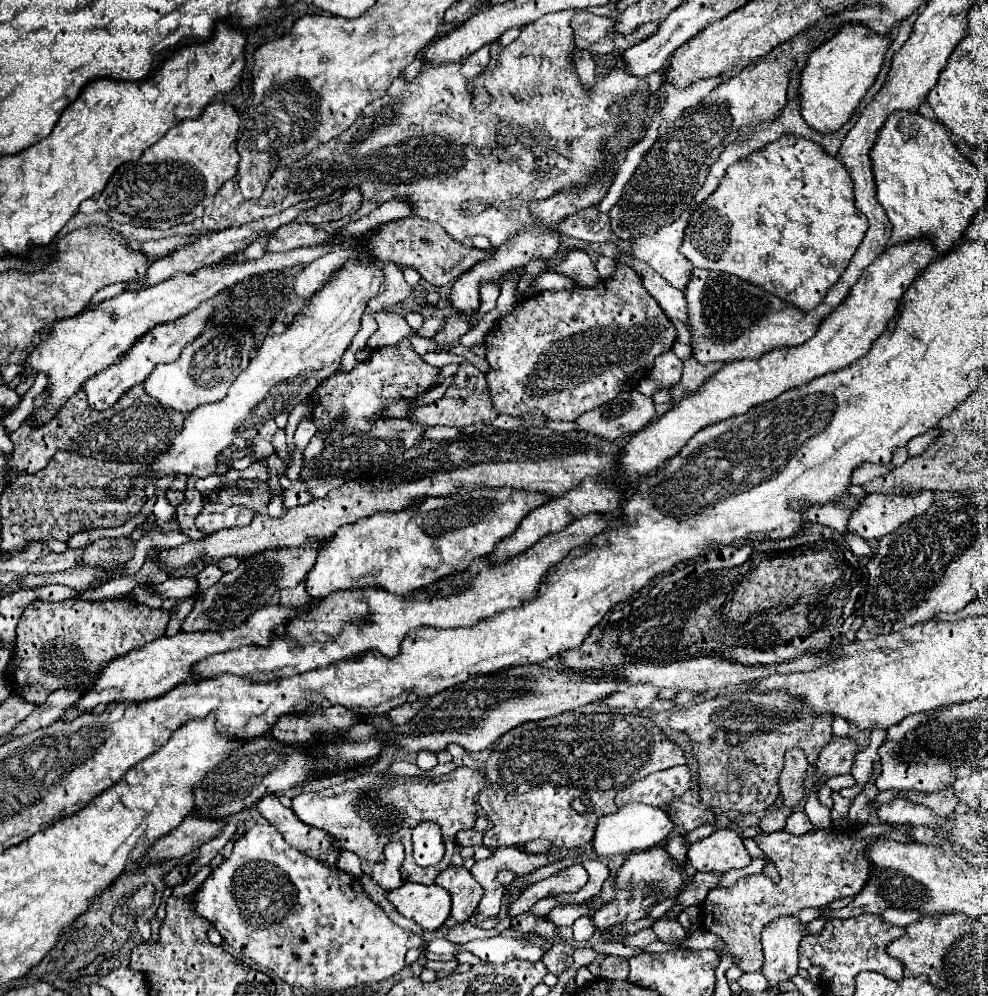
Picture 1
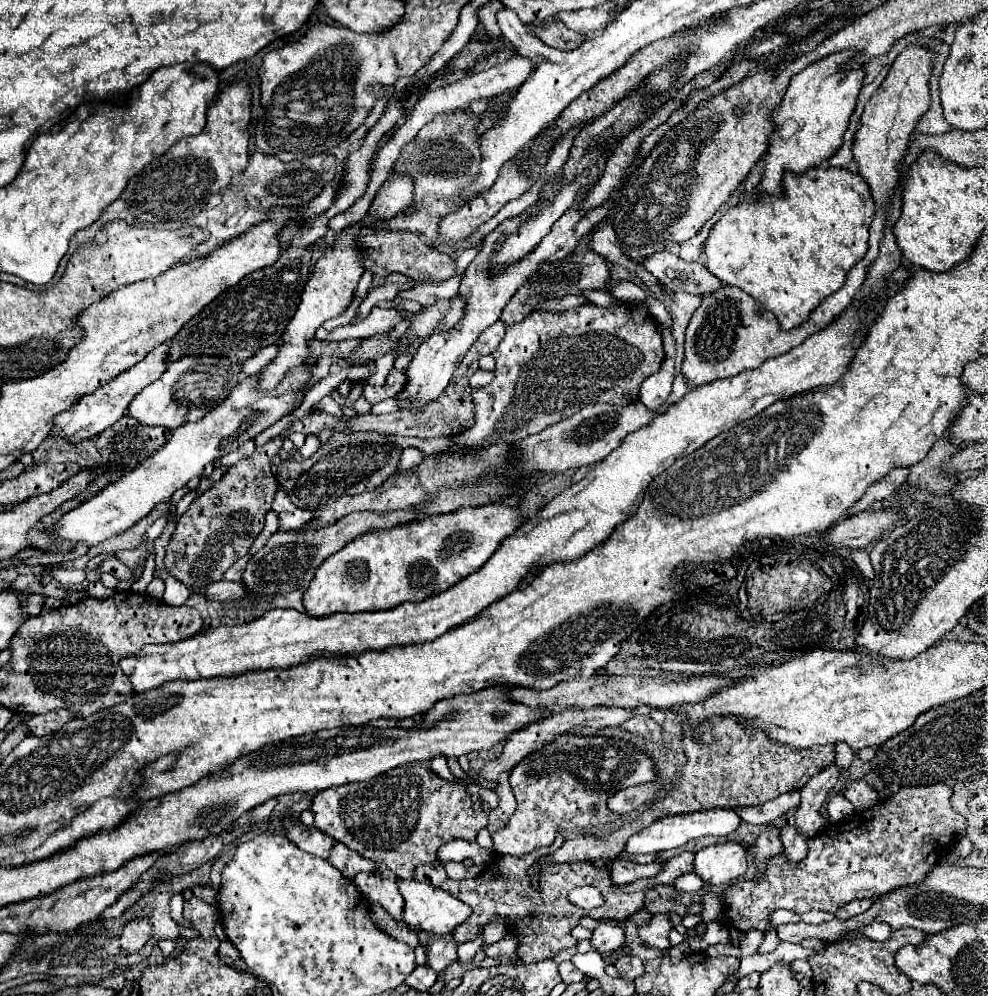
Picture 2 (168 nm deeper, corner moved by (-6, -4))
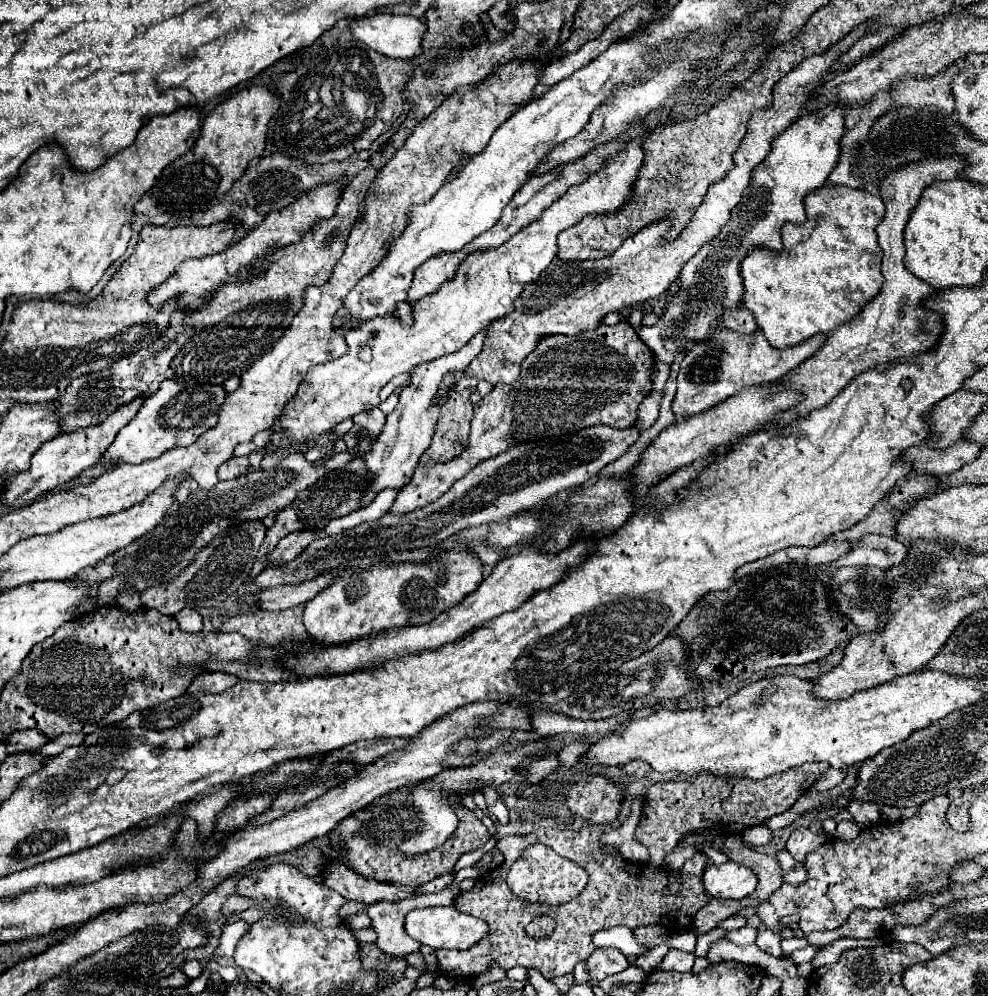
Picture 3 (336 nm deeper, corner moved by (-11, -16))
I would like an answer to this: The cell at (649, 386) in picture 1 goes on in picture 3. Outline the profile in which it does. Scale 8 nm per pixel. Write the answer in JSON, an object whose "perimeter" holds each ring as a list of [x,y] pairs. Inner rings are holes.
{"perimeter":[[[648,394],[648,396],[642,400],[642,404],[640,404],[640,408],[638,408],[638,420],[636,420],[636,424],[634,424],[636,428],[640,428],[640,432],[644,432],[646,428],[650,428],[650,426],[656,422],[660,398],[662,398],[662,394]]]}

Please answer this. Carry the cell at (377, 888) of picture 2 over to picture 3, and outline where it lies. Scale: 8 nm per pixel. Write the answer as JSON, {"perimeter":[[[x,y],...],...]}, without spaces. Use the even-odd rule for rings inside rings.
{"perimeter":[[[475,864],[461,869],[458,874],[456,874],[454,882],[452,882],[448,888],[444,888],[442,892],[438,892],[437,894],[430,893],[412,896],[412,898],[406,898],[406,900],[400,900],[400,902],[380,902],[380,904],[372,904],[372,906],[368,906],[368,908],[366,908],[366,914],[370,916],[370,920],[372,920],[372,928],[374,928],[374,930],[376,930],[376,934],[378,934],[378,938],[376,938],[376,946],[378,946],[384,954],[394,956],[394,958],[404,958],[404,956],[408,956],[408,954],[416,952],[416,950],[420,948],[420,944],[418,944],[416,940],[412,940],[412,938],[406,934],[406,930],[404,930],[406,914],[408,914],[410,910],[416,910],[416,908],[452,905],[454,898],[460,894],[460,886],[458,886],[458,884],[460,884],[464,878],[477,878],[479,876],[480,871]]]}

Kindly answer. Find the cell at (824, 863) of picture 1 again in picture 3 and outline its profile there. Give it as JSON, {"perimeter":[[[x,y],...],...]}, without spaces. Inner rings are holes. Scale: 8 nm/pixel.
{"perimeter":[[[936,796],[928,800],[924,806],[920,806],[918,814],[906,820],[900,820],[896,824],[876,824],[870,828],[864,828],[858,838],[854,840],[828,840],[820,848],[812,850],[806,856],[806,872],[808,880],[804,884],[792,886],[792,884],[782,884],[772,896],[768,896],[766,902],[758,906],[758,916],[764,922],[764,926],[776,926],[780,918],[800,914],[800,930],[804,934],[810,934],[814,930],[834,930],[840,928],[848,916],[852,914],[854,908],[864,906],[864,908],[888,908],[892,904],[902,904],[904,900],[916,900],[920,896],[934,896],[936,892],[950,888],[950,872],[958,862],[956,850],[964,848],[964,834],[966,832],[956,832],[946,820],[946,810],[948,810],[948,796]]]}

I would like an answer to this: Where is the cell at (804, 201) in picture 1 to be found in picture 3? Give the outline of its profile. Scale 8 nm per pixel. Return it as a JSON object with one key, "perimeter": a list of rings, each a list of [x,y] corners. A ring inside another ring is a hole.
{"perimeter":[[[822,186],[820,190],[814,190],[806,196],[806,222],[802,224],[786,224],[782,228],[782,242],[784,242],[784,250],[780,254],[768,252],[768,248],[754,248],[752,252],[748,252],[746,260],[742,262],[742,278],[744,278],[744,300],[742,304],[754,314],[758,328],[762,330],[762,334],[766,336],[766,340],[774,346],[774,348],[788,348],[788,346],[796,346],[804,340],[808,340],[814,334],[828,334],[832,330],[836,330],[838,326],[842,326],[844,322],[850,322],[854,316],[858,316],[864,306],[880,292],[882,288],[882,272],[880,272],[880,262],[882,262],[882,248],[878,246],[878,236],[876,236],[876,226],[882,222],[884,218],[884,204],[880,196],[872,196],[866,190],[852,190],[846,186]]]}

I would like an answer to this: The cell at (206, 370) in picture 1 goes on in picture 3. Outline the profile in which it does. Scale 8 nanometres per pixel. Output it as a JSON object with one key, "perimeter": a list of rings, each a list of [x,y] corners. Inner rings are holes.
{"perimeter":[[[164,380],[152,396],[144,400],[138,414],[118,432],[112,446],[104,452],[102,460],[104,464],[116,466],[116,464],[140,464],[144,460],[154,460],[166,450],[174,446],[188,446],[198,440],[200,434],[204,434],[208,428],[212,428],[218,422],[220,406],[226,398],[226,392],[222,386],[206,386],[206,384],[184,384],[174,380]]]}

